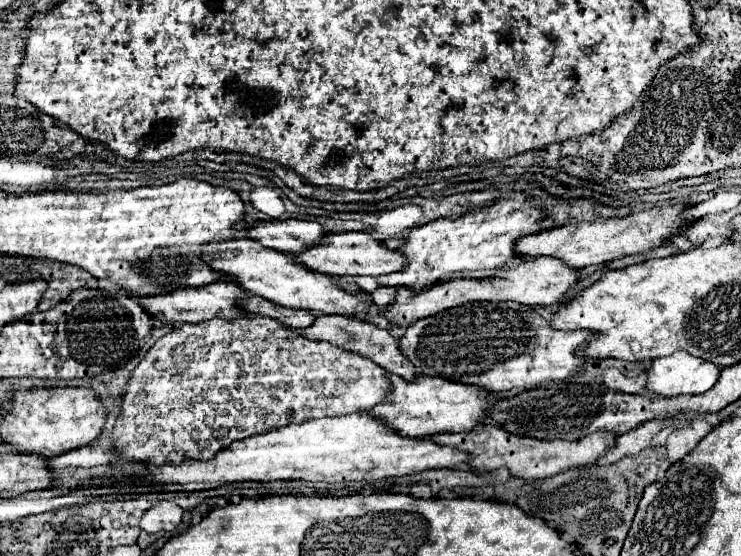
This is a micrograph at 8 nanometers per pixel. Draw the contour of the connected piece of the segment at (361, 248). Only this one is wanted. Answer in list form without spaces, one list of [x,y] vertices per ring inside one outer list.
[[[368,232],[326,234],[324,242],[320,242],[320,246],[308,246],[308,250],[304,250],[304,254],[296,254],[296,256],[300,256],[300,262],[304,262],[304,266],[308,266],[308,270],[322,270],[322,274],[332,274],[332,276],[344,276],[344,274],[346,276],[382,276],[382,274],[398,272],[406,266],[406,258],[400,252],[382,246]]]

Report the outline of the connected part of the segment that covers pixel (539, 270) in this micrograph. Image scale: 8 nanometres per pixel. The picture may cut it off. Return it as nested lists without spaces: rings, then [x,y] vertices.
[[[542,256],[536,260],[528,260],[522,262],[520,266],[500,272],[492,278],[462,278],[462,276],[448,276],[442,278],[440,282],[426,286],[424,290],[408,290],[408,288],[398,288],[396,290],[396,298],[392,300],[392,304],[388,304],[386,308],[380,308],[380,316],[386,318],[390,324],[406,328],[412,324],[412,320],[420,320],[420,318],[428,318],[432,314],[444,312],[448,308],[454,306],[462,306],[466,302],[504,302],[504,300],[512,300],[518,304],[526,304],[526,306],[550,306],[556,304],[564,298],[564,294],[578,282],[578,272],[568,268],[564,262],[550,258],[550,256]]]

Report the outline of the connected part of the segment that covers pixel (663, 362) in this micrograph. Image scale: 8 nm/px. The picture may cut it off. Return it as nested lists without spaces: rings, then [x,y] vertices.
[[[674,352],[654,360],[646,374],[646,390],[670,398],[710,390],[718,382],[720,370],[712,362],[704,362],[688,352]]]

